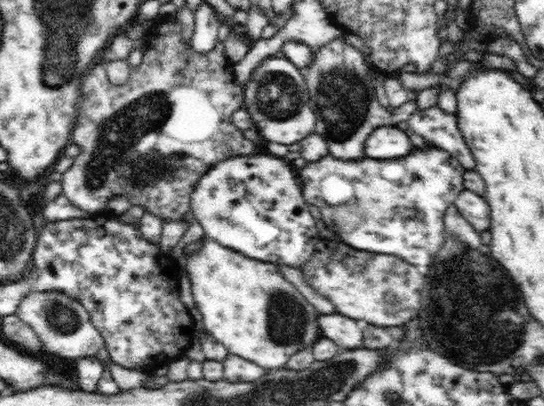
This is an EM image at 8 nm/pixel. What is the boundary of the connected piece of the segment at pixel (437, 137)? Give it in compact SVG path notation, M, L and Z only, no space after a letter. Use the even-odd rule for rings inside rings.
M438 105L417 110L409 117L407 123L411 130L425 138L427 143L430 142L457 158L464 169L476 168L475 159L460 134L456 118L442 111Z

